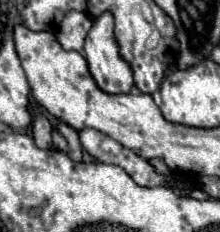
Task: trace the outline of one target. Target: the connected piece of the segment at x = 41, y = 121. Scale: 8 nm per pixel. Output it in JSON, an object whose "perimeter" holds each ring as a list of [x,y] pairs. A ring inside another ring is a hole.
{"perimeter":[[[44,114],[34,116],[32,122],[32,138],[36,142],[36,146],[48,150],[52,146],[52,124],[48,122],[48,118]]]}

